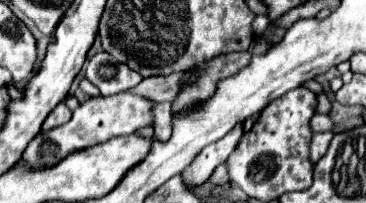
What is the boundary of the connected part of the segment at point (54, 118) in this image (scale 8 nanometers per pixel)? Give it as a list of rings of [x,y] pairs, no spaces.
[[[118,93],[110,97],[90,97],[74,113],[64,103],[60,103],[42,123],[42,131],[30,141],[20,163],[28,163],[28,167],[54,167],[56,163],[60,163],[60,159],[64,159],[64,155],[70,155],[72,151],[80,151],[82,147],[100,145],[112,137],[132,135],[138,129],[152,125],[152,111],[150,111],[152,105],[154,103],[150,103],[148,99],[142,99],[132,93]]]

